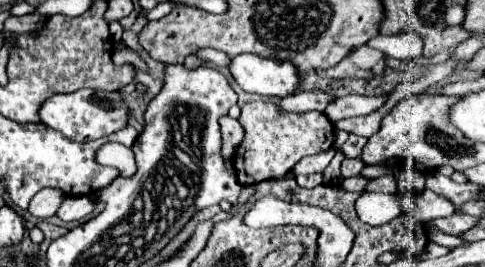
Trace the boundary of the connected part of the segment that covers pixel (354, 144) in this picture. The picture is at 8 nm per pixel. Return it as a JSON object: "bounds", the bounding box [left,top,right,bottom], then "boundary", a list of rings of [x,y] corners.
{"bounds":[340,134,368,158],"boundary":[[[350,134],[348,140],[340,146],[340,150],[342,150],[348,158],[358,158],[358,156],[362,154],[362,148],[366,146],[366,142],[368,142],[368,138],[358,136],[358,134]]]}

